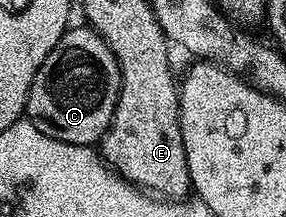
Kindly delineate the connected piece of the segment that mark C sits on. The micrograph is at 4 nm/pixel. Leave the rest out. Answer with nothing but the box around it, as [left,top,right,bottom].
[25,26,122,146]

